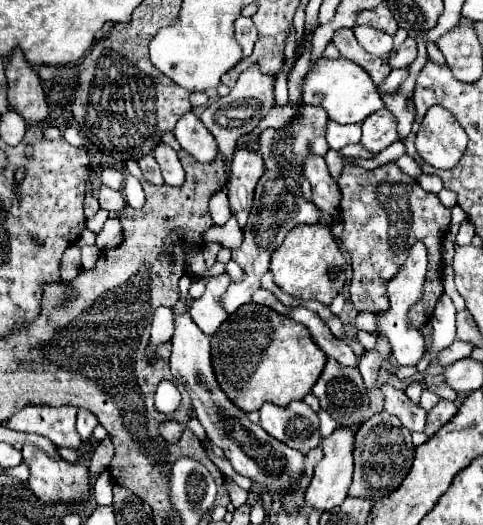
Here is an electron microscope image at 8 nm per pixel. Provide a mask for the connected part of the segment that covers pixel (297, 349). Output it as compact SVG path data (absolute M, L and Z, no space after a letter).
M248 302L230 314L212 336L212 366L226 396L240 410L250 412L260 410L264 402L286 406L302 400L322 374L326 354L312 342L306 326L268 306Z

